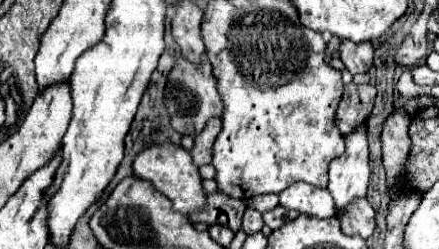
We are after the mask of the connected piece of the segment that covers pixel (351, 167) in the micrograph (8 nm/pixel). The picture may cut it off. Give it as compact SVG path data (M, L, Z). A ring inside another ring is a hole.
M360 127L344 139L346 151L330 163L328 181L328 191L334 197L338 213L340 209L346 209L354 199L366 197L370 183L366 127Z

